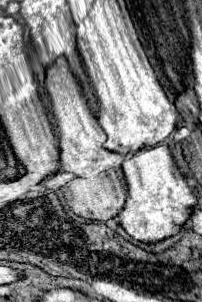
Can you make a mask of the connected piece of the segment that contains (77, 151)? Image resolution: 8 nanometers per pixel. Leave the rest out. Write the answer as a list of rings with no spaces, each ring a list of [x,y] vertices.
[[[59,57],[49,69],[47,69],[47,79],[45,79],[45,89],[49,93],[53,113],[57,119],[59,127],[59,143],[61,143],[61,169],[67,173],[73,173],[75,177],[97,177],[99,173],[107,169],[119,169],[123,163],[123,157],[119,153],[107,151],[103,147],[105,143],[105,133],[99,127],[97,119],[91,115],[81,87],[75,81],[73,73],[69,71],[67,59]]]

